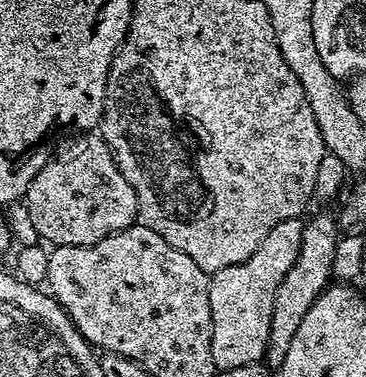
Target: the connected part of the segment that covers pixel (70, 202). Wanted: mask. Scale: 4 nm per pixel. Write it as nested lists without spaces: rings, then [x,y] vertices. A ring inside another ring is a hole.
[[[90,136],[86,147],[75,158],[66,158],[63,162],[51,160],[40,172],[36,172],[36,180],[26,189],[24,199],[28,213],[36,226],[36,232],[43,243],[55,246],[87,246],[104,240],[104,236],[120,232],[124,228],[135,225],[138,218],[138,197],[124,180],[108,144],[100,136]]]

